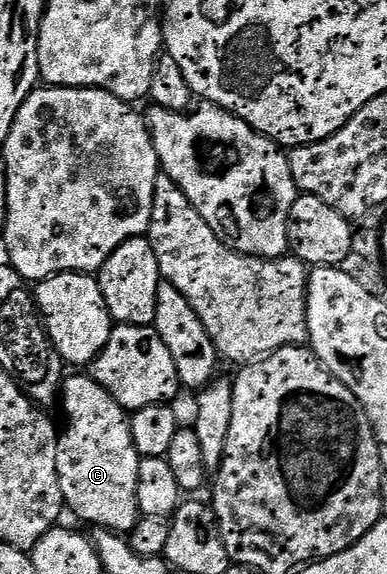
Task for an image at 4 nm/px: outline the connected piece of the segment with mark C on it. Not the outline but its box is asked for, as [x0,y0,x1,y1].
[56,373,142,533]

